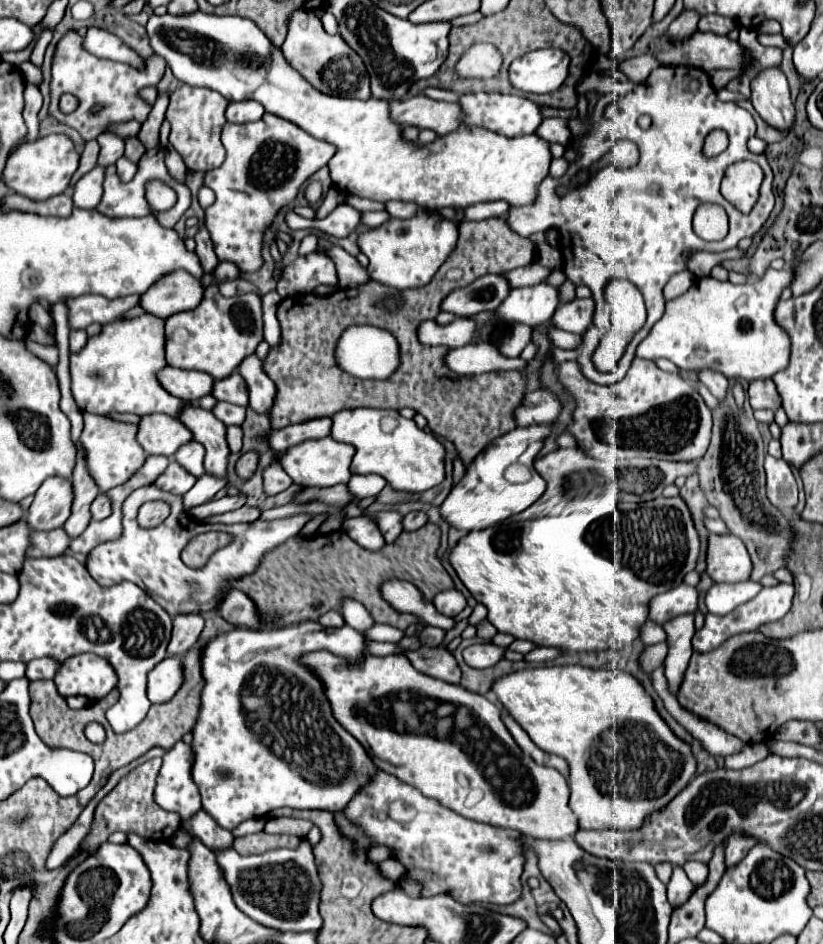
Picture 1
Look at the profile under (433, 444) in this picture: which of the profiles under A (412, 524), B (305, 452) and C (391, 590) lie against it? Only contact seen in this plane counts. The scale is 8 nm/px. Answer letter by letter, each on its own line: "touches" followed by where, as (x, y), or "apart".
A: apart
B: touches (348, 443)
C: apart

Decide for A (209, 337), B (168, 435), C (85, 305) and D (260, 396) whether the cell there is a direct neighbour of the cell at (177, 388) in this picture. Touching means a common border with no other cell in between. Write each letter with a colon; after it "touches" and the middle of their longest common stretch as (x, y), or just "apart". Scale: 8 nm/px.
A: touches (193, 369)
B: apart
C: apart
D: apart

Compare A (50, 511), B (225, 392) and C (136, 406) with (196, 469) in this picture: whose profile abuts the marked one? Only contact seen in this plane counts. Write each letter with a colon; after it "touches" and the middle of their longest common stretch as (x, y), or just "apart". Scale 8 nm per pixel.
A: apart
B: apart
C: apart

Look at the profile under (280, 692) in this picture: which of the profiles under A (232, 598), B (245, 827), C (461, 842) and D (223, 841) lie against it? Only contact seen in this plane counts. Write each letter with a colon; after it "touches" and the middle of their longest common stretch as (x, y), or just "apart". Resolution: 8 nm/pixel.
A: touches (250, 628)
B: touches (248, 819)
C: touches (361, 789)
D: touches (215, 821)

